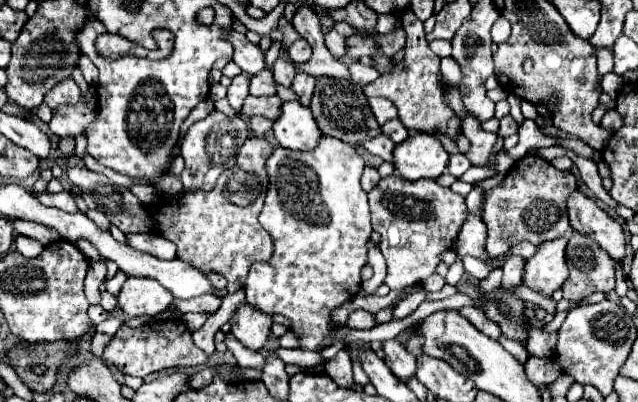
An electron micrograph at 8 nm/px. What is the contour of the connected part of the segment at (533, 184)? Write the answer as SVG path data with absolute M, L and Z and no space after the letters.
M526 155L514 163L506 173L502 183L484 195L484 205L480 207L480 217L488 227L486 251L494 259L520 241L530 241L540 245L556 237L568 235L572 229L568 223L566 199L576 189L576 177L570 171L560 171L552 163L544 161L538 155Z

